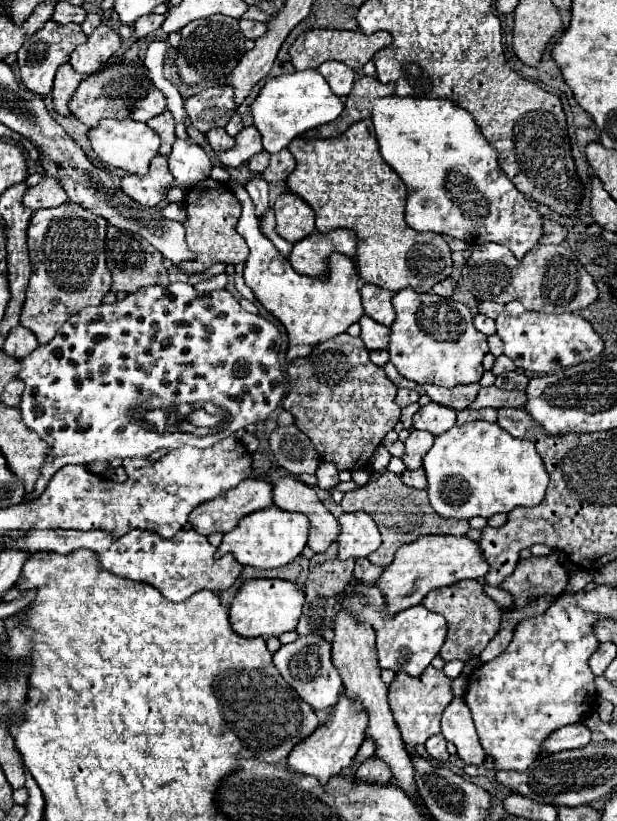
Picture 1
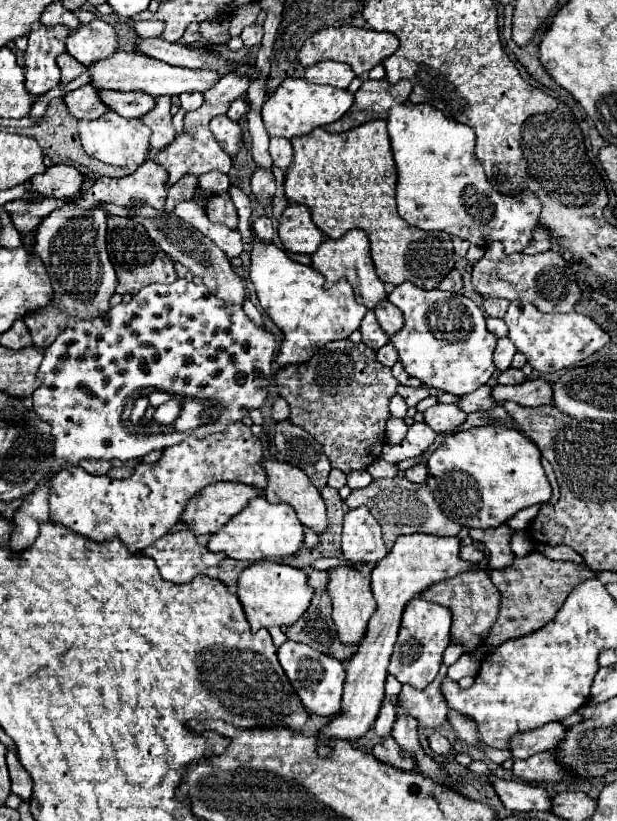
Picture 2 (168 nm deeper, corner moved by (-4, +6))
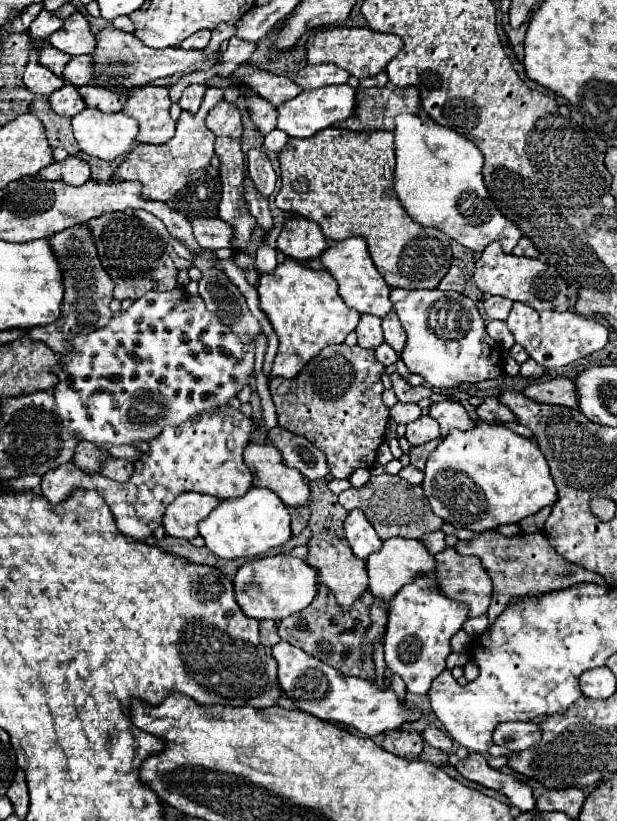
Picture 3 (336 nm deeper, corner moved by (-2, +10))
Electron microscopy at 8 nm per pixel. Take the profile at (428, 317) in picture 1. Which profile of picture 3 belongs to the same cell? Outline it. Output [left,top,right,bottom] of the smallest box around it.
[390,289,502,389]

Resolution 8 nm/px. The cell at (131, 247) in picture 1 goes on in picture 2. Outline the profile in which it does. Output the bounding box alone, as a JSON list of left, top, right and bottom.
[108,215,176,293]

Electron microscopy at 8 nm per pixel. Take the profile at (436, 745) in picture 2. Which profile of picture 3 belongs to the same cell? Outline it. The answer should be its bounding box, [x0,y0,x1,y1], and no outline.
[422,725,452,751]

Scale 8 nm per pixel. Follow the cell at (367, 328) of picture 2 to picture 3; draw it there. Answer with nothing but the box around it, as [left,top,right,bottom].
[356,315,384,349]

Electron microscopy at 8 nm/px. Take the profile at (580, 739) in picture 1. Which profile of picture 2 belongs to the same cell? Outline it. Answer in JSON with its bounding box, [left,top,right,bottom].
[510,723,568,759]

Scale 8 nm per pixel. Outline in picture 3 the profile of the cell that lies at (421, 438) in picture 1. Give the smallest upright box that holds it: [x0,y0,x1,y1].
[406,415,440,445]

